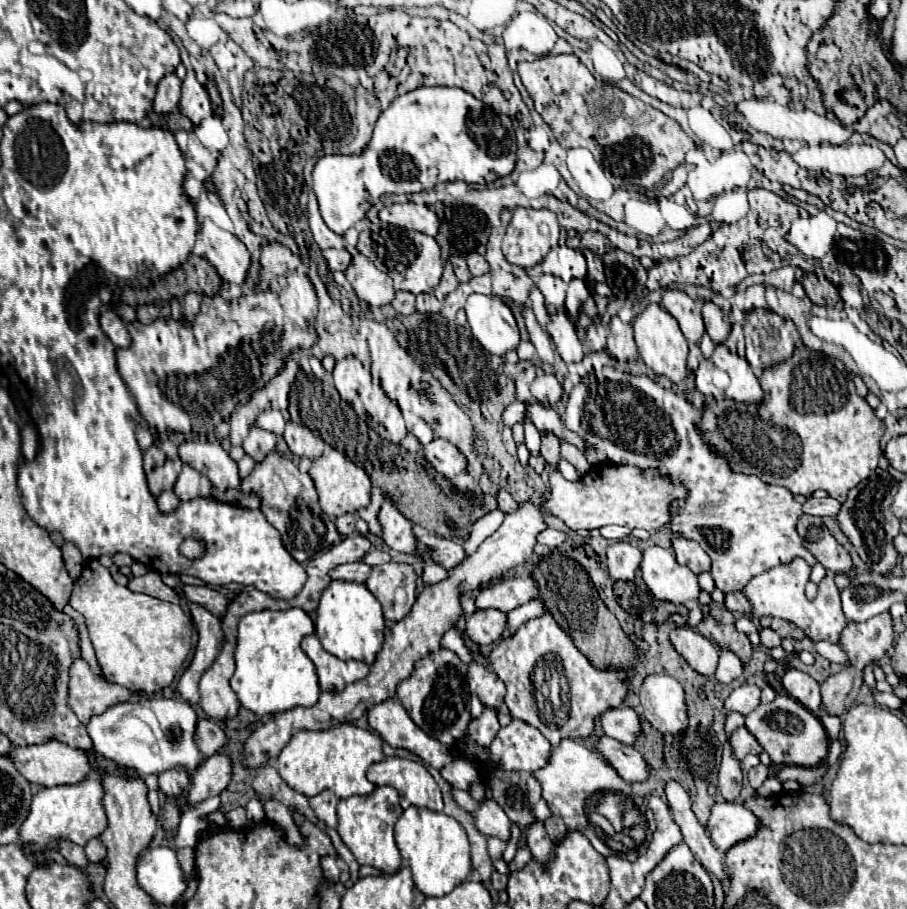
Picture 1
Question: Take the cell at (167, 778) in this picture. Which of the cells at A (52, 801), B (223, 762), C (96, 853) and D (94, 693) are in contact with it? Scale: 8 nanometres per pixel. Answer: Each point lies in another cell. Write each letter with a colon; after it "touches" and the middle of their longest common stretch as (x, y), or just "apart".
A: apart
B: touches (189, 786)
C: apart
D: apart

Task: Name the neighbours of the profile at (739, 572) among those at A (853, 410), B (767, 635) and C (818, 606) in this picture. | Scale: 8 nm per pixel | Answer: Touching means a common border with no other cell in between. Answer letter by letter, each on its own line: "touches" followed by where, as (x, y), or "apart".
A: touches (732, 467)
B: apart
C: touches (774, 567)

